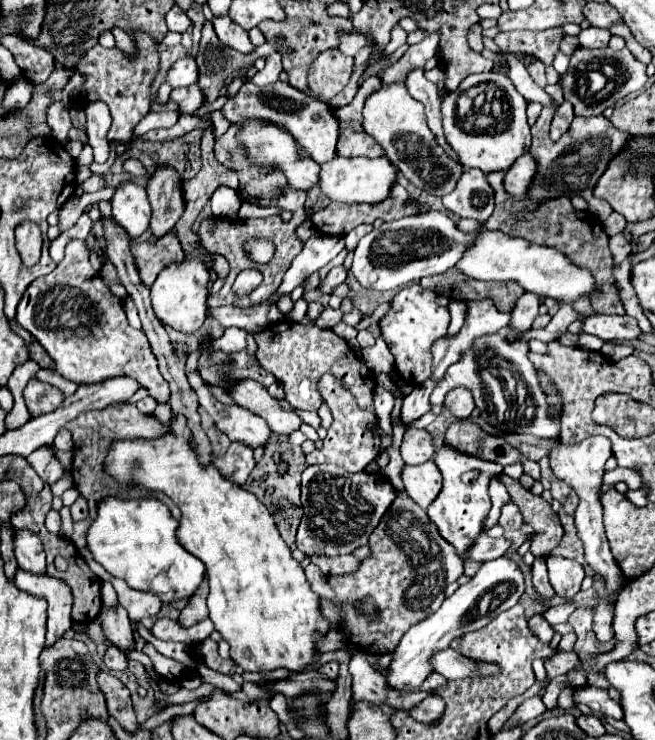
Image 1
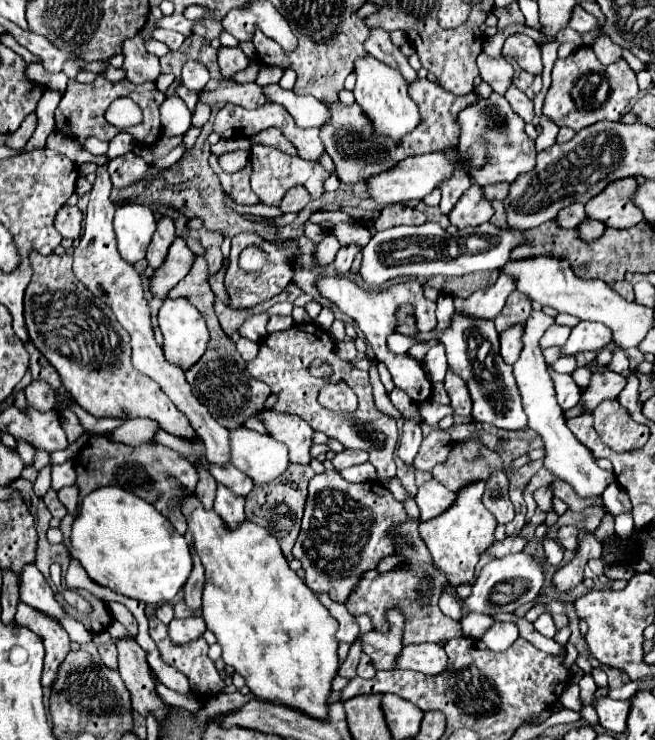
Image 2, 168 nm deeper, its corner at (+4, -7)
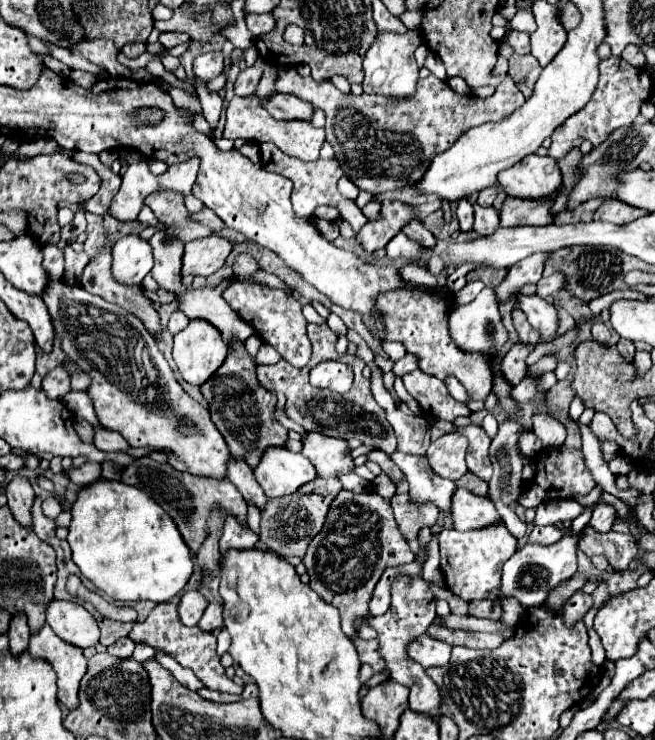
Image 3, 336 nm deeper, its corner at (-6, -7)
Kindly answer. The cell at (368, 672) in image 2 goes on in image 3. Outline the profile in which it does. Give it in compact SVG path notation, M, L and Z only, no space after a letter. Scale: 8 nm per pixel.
M341 491L327 515L327 521L321 533L311 541L303 563L311 577L309 587L329 605L335 605L341 611L343 633L351 637L355 649L361 657L361 663L369 663L375 673L383 671L385 661L379 655L379 641L363 641L357 637L355 623L363 617L369 617L369 601L373 597L373 589L389 565L405 565L411 563L415 555L411 553L407 541L399 533L397 521L393 517L391 503L383 501L377 493L361 493L355 495L351 491Z

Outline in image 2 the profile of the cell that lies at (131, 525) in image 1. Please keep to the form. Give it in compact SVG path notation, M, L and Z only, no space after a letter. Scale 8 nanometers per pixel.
M117 487L97 489L89 493L89 497L85 497L85 501L81 503L79 517L73 523L71 545L71 555L81 561L81 565L93 581L147 605L171 601L183 589L193 569L193 559L185 535L177 533L173 525L157 509L153 509L153 505Z

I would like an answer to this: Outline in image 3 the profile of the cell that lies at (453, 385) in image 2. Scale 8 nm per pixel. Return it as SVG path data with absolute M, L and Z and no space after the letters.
M393 289L387 293L379 293L375 297L375 321L383 323L383 329L377 329L375 321L363 319L369 333L379 341L399 341L405 345L407 353L413 353L419 359L419 369L437 379L445 379L449 375L457 377L459 383L467 389L473 401L483 401L493 389L493 373L491 373L491 353L463 353L455 345L449 335L449 313L455 305L455 297L449 299L437 295L435 291L409 291L409 289Z

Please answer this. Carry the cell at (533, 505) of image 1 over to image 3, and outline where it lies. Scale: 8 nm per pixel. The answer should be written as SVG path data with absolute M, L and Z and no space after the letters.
M585 527L583 545L579 545L579 549L589 557L605 555L615 571L625 571L637 557L637 543L633 535L623 535L617 531L599 533L591 527Z

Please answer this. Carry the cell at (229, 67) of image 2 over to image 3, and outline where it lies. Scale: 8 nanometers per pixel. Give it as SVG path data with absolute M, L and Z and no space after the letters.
M259 57L253 67L247 67L245 71L241 71L239 77L237 77L237 83L235 83L235 95L251 97L257 89L257 83L261 79L263 69L265 69L265 61Z

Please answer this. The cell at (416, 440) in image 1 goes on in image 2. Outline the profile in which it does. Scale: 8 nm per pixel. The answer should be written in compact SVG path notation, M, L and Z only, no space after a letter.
M433 429L421 443L417 457L413 459L413 469L421 469L421 471L431 471L433 465L445 461L445 457L449 455L449 449L453 447L451 437L441 431L441 429Z

